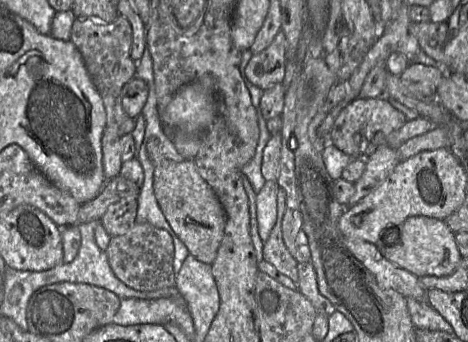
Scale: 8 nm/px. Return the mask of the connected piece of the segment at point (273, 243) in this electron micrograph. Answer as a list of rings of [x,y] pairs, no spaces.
[[[282,189],[277,192],[277,220],[263,247],[263,257],[278,272],[298,284],[298,262],[292,257],[283,241],[282,220],[287,208],[286,194]]]

